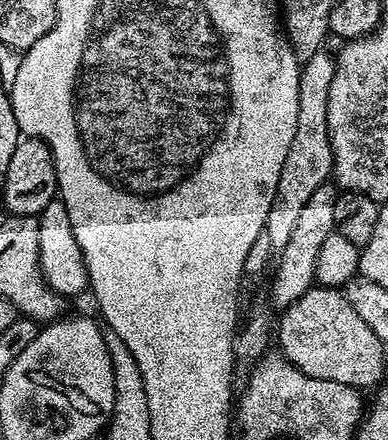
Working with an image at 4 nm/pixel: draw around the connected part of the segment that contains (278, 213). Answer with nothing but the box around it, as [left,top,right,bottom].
[266,49,336,253]

